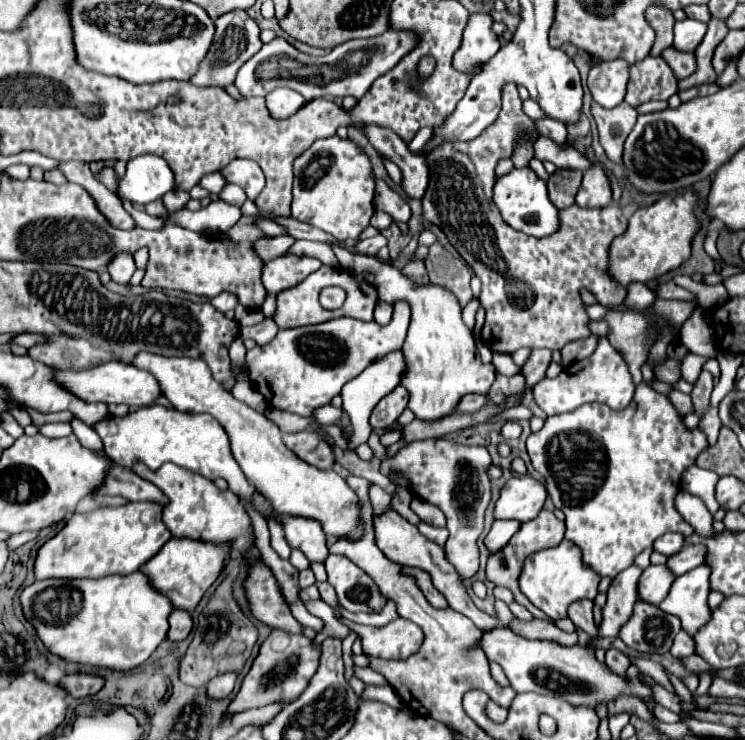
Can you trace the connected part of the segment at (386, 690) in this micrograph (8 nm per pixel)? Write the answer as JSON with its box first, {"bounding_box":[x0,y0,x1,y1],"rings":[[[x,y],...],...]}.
{"bounding_box":[361,685,403,709],"rings":[[[367,685],[367,689],[365,689],[365,693],[361,695],[363,699],[375,699],[375,701],[383,701],[383,703],[387,703],[387,705],[391,705],[391,707],[395,707],[395,709],[401,709],[403,707],[403,703],[401,703],[401,699],[397,697],[397,693],[393,691],[393,687],[375,687],[375,685]]]}

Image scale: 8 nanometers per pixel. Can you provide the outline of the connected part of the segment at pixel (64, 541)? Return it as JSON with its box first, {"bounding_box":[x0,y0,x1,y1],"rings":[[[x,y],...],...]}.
{"bounding_box":[35,501,171,579],"rings":[[[151,501],[125,503],[119,507],[97,507],[89,513],[73,513],[63,531],[39,549],[35,579],[97,579],[137,571],[171,539],[171,531],[165,527],[161,515],[163,507]]]}

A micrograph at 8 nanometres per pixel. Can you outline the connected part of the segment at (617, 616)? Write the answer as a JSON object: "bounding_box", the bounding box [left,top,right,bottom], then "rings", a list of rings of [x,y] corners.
{"bounding_box":[589,565,643,649],"rings":[[[631,565],[629,569],[621,571],[607,591],[607,605],[603,607],[603,623],[599,627],[599,633],[589,641],[589,647],[595,649],[595,643],[599,639],[617,637],[617,629],[629,619],[629,613],[633,611],[633,601],[637,601],[637,583],[643,569],[637,565]]]}

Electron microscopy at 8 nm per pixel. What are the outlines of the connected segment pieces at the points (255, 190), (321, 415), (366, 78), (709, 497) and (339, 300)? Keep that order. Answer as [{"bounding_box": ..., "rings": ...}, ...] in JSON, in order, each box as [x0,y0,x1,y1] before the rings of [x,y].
[{"bounding_box":[221,161,265,199],"rings":[[[231,161],[221,175],[227,179],[227,183],[239,185],[249,199],[255,199],[263,187],[265,187],[265,175],[261,167],[253,161]]]},{"bounding_box":[315,405,343,425],"rings":[[[325,405],[325,407],[317,409],[315,419],[317,419],[319,423],[329,423],[329,425],[333,425],[333,423],[337,423],[337,421],[341,419],[341,415],[343,415],[343,409],[337,409],[337,407],[333,407],[333,405]]]},{"bounding_box":[235,31,417,101],"rings":[[[385,31],[371,39],[353,39],[337,45],[329,55],[311,57],[297,51],[283,37],[273,39],[263,45],[263,49],[253,55],[237,73],[235,87],[241,97],[265,97],[277,87],[289,87],[301,93],[307,101],[317,97],[355,97],[357,101],[369,91],[373,81],[393,69],[409,49],[417,45],[417,37],[413,33],[397,33]]]},{"bounding_box":[681,465,720,514],"rings":[[[693,465],[681,475],[681,489],[699,497],[711,514],[713,514],[713,510],[720,508],[715,497],[715,486],[719,476],[716,473],[713,475],[713,473],[715,472],[705,471],[705,469],[699,469],[697,465]]]},{"bounding_box":[321,287,345,309],"rings":[[[325,287],[321,293],[321,305],[325,309],[337,309],[343,305],[345,301],[345,291],[341,287]]]}]

